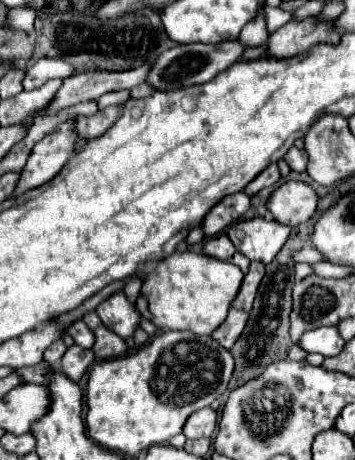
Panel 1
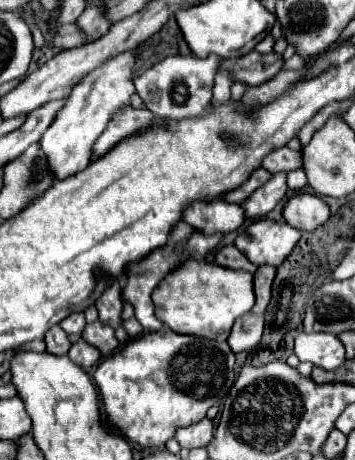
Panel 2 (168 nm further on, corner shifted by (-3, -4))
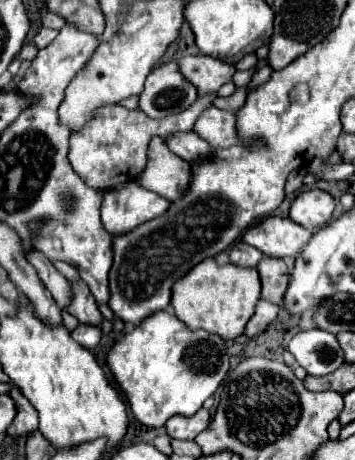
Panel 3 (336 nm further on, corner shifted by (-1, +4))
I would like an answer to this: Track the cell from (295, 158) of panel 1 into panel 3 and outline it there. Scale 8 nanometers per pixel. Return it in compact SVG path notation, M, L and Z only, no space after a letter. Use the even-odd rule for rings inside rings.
M206 108L194 122L194 132L212 148L230 148L238 144L234 114L220 108Z

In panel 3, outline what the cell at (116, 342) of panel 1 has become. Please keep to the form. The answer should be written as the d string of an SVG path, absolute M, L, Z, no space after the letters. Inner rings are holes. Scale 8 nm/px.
M84 280L70 282L70 288L72 288L72 300L64 310L70 312L72 316L76 316L78 322L82 322L82 324L100 324L102 314L98 310L94 296L90 294L86 282Z

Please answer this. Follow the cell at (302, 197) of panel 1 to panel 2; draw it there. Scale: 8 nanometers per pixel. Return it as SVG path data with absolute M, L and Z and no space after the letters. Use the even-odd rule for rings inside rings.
M294 192L294 194L290 194L286 198L282 216L290 226L294 226L294 228L298 228L302 232L308 232L308 230L314 230L316 226L320 226L320 224L324 224L328 220L330 208L316 194Z

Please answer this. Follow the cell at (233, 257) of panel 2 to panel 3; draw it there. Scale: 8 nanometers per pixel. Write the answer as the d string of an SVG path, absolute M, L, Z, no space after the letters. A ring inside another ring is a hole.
M236 242L230 248L230 262L236 266L256 266L264 254L244 242Z

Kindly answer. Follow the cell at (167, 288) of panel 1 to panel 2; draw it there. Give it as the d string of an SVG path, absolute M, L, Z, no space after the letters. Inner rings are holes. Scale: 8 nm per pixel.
M186 258L174 272L168 272L158 288L152 292L156 316L170 330L180 334L204 336L210 340L226 340L236 318L252 310L254 290L252 274L244 270L230 270L212 262L198 262Z

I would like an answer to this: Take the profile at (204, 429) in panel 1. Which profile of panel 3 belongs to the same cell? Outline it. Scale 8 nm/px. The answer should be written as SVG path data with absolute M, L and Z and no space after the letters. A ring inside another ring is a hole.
M200 408L194 416L176 414L166 422L166 432L170 438L178 440L194 440L206 426L210 424L210 412Z

